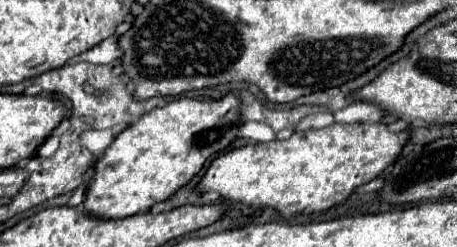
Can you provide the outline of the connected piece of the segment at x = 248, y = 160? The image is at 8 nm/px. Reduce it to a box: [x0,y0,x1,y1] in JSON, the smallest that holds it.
[195,123,409,219]

